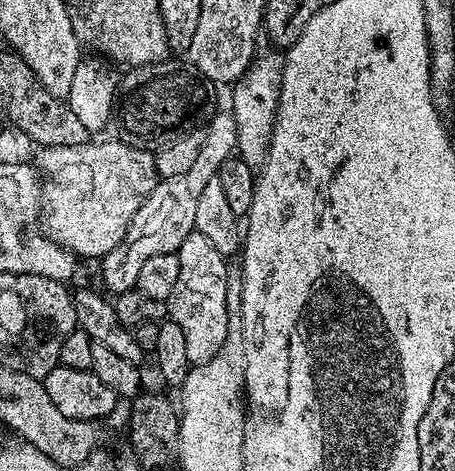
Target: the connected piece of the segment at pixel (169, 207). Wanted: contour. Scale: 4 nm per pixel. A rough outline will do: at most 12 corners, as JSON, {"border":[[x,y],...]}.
{"border":[[211,114],[193,166],[163,178],[100,260],[111,296],[135,290],[151,257],[194,232],[200,192],[238,145]]}

